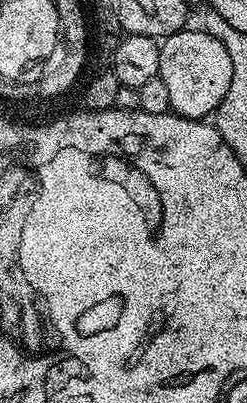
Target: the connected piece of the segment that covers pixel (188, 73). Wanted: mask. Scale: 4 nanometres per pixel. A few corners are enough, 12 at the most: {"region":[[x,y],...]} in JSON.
{"region":[[203,29],[160,40],[171,112],[212,116],[231,89],[231,53]]}

